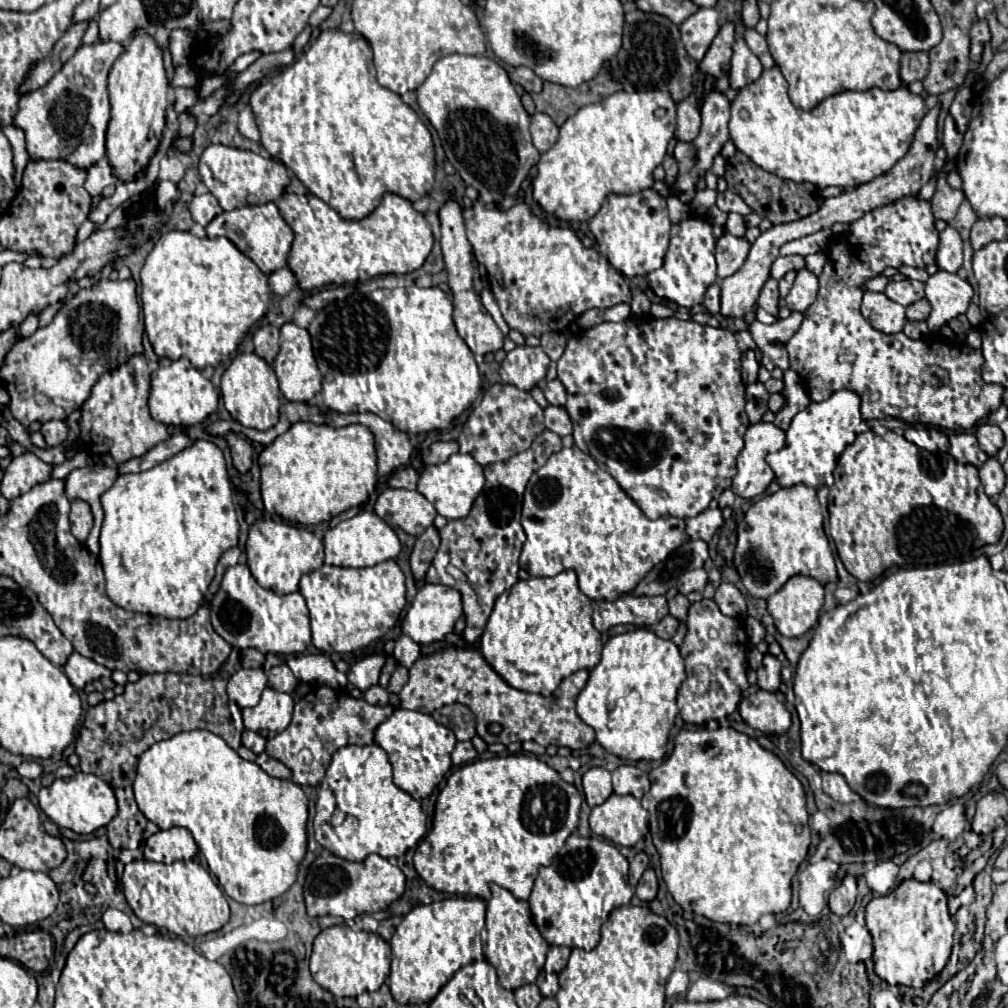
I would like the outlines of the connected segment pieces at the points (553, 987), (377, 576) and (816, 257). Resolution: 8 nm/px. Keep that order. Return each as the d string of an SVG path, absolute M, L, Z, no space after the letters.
M541 971L541 975L537 977L537 985L539 985L543 997L555 997L555 993L559 989L557 975L555 973L545 973L545 971Z
M393 559L365 569L345 569L345 567L323 565L321 569L301 577L299 593L305 597L311 613L313 645L325 653L351 653L383 637L395 625L401 609L405 607L405 577Z
M813 253L813 255L807 255L807 257L805 257L805 267L807 267L811 273L815 273L815 275L821 273L823 265L825 265L823 253Z

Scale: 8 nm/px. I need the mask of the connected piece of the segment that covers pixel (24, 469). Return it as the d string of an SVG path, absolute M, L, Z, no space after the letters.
M23 453L15 457L9 467L5 469L3 483L1 483L1 493L7 499L15 499L35 485L41 485L51 479L53 465L41 461L35 453Z

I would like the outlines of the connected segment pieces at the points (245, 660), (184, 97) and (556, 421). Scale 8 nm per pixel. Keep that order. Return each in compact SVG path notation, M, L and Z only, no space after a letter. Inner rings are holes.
M243 649L241 651L241 665L243 667L263 667L265 657L257 649Z
M173 87L173 91L175 91L175 103L173 103L173 107L175 107L177 115L181 115L185 109L189 109L189 107L195 105L195 101L197 101L197 91L195 89Z
M549 405L545 409L545 427L553 433L557 433L559 437L571 435L571 419L567 415L567 411L563 407L553 407Z

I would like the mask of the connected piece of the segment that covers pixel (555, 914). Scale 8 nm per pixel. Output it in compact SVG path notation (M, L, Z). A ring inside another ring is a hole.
M573 833L553 863L539 869L539 877L529 897L533 923L541 929L541 935L549 945L579 947L585 951L595 949L599 943L599 929L609 913L617 907L629 905L635 895L627 881L627 873L629 861L611 841Z

